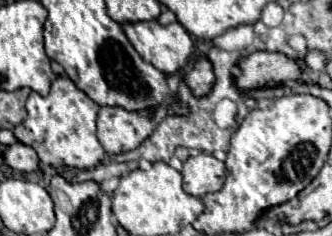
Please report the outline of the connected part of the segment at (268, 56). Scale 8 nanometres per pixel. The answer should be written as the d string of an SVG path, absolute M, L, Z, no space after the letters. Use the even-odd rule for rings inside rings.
M253 52L239 62L241 76L237 86L241 88L259 88L269 82L283 84L287 80L299 80L299 66L295 60L285 54L273 52Z

